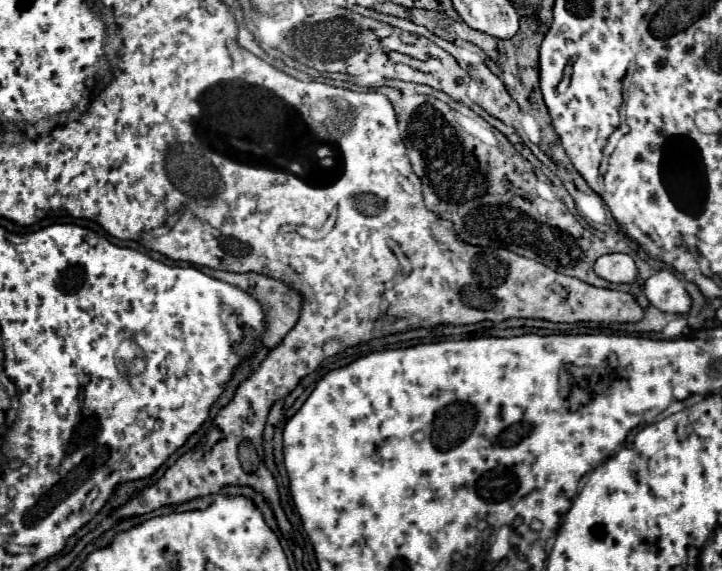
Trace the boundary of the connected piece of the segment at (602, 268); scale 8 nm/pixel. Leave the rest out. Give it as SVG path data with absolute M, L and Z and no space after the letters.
M605 254L595 262L597 276L619 284L619 282L633 282L637 276L637 268L631 256L627 254Z

